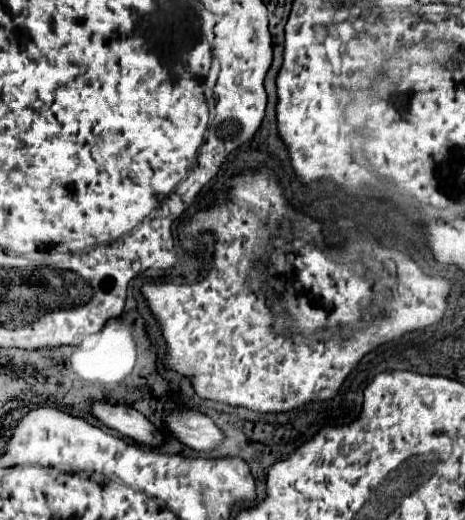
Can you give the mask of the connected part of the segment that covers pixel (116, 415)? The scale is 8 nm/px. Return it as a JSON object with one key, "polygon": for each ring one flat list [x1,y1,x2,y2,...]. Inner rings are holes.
{"polygon":[[91,401,91,413,109,429,119,431,125,437,131,437,139,443,157,447,163,441,161,431,149,423,139,411,127,405,111,405,107,401]]}

